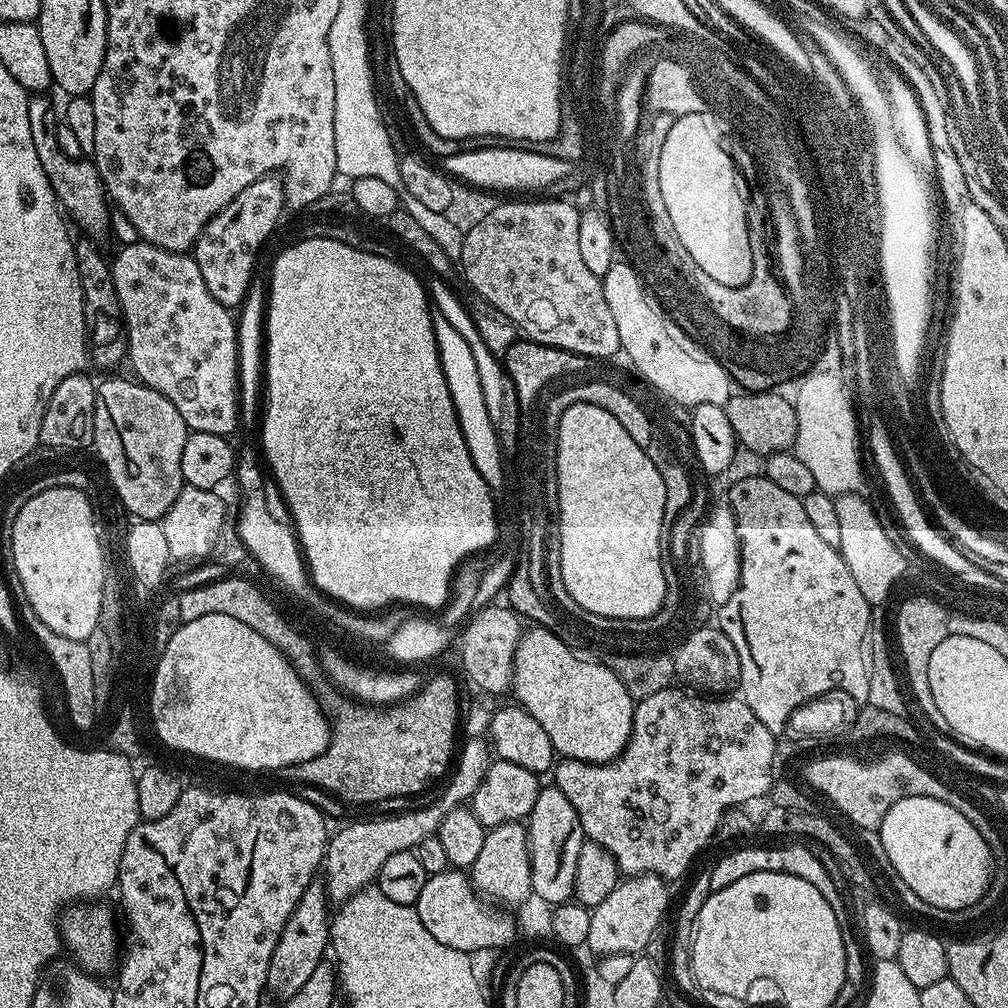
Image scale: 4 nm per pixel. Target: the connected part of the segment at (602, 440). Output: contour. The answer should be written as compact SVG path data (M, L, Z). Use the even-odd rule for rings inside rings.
M575 404L570 406L570 410L566 410L560 415L558 426L554 429L554 447L556 450L562 582L565 583L566 590L569 591L570 597L578 602L578 605L585 607L592 614L604 615L606 618L616 620L652 620L664 607L667 592L662 559L659 558L659 534L663 526L662 514L666 491L657 467L647 456L645 448L638 446L638 442L634 442L634 438L630 438L626 426L622 426L622 422L618 422L618 418L614 418L614 414L610 414L610 410L602 410L602 406L593 404Z

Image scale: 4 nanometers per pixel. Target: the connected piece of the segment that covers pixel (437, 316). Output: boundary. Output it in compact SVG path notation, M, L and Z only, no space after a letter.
M432 308L432 325L434 326L435 344L440 354L440 365L446 377L447 386L450 388L451 400L454 402L456 417L462 429L462 436L466 441L466 448L473 459L474 468L486 482L494 494L501 493L506 483L506 469L502 464L504 450L497 442L497 435L490 423L490 414L487 413L483 401L482 384L479 381L478 370L475 368L474 357L471 355L470 346L466 338L451 326L443 317L442 312Z

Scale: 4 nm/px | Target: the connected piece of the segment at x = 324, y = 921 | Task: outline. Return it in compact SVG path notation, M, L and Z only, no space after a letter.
M313 882L298 898L298 906L294 906L294 914L286 922L282 934L278 938L278 946L274 946L274 954L270 954L270 966L268 967L267 995L277 996L280 1002L294 998L310 974L318 970L318 966L325 963L326 953L330 948L330 901L328 893L320 882Z

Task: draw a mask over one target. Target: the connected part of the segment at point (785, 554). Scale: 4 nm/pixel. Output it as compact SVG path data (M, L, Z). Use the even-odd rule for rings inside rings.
M763 474L748 476L745 480L738 481L737 484L733 483L730 499L733 514L736 516L737 534L740 542L740 581L737 582L737 589L734 590L730 600L718 608L718 614L720 614L718 627L726 634L726 637L730 638L730 642L733 643L733 652L738 656L740 663L738 692L746 702L746 706L750 706L750 710L754 710L758 722L762 722L762 726L766 726L766 730L780 734L780 731L783 733L787 729L790 714L794 714L794 710L798 706L802 706L818 694L826 694L837 688L850 694L858 702L867 701L869 667L863 664L863 658L866 648L865 636L869 630L872 609L866 602L866 598L862 598L862 590L858 590L858 582L854 582L854 574L850 574L850 570L844 559L841 558L839 551L831 548L814 531L814 525L806 519L803 499L794 494L786 494L786 490L774 486L774 482L770 482L768 477Z

